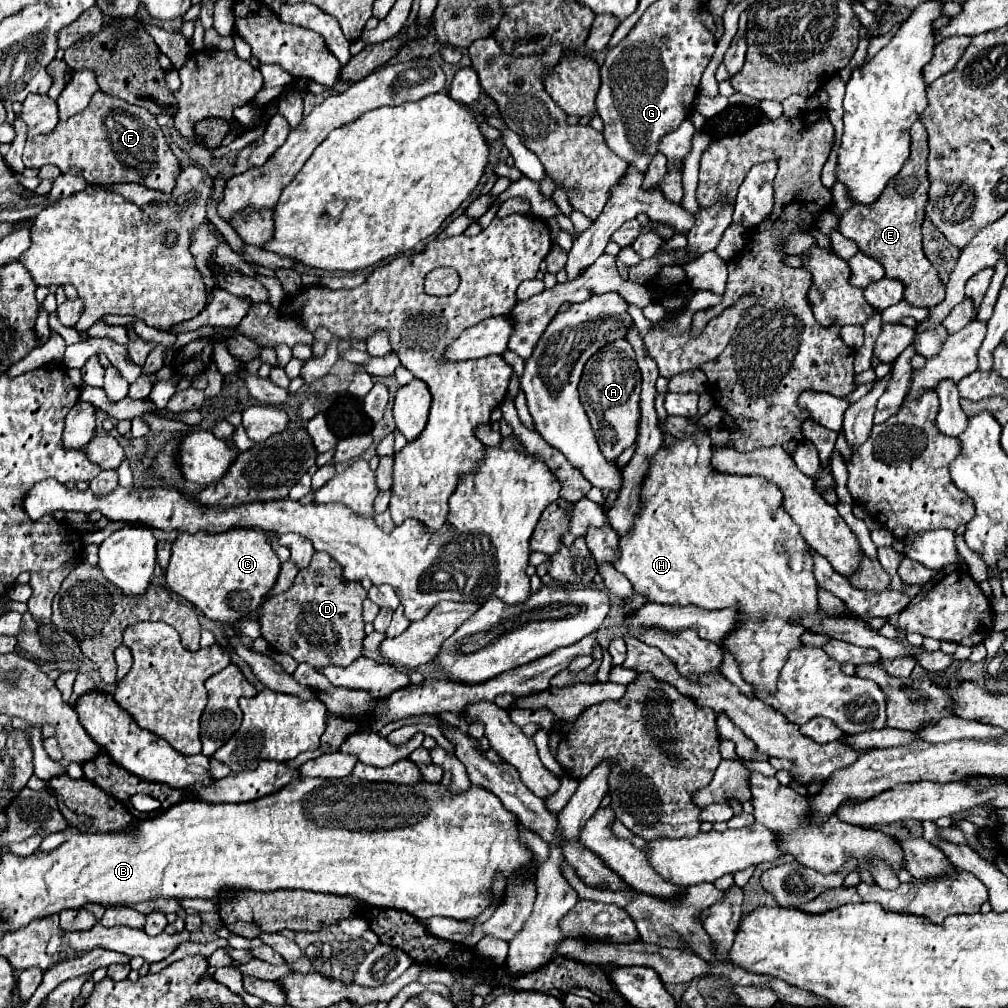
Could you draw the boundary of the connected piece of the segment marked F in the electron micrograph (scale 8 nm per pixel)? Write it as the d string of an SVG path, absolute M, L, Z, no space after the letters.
M97 91L81 113L59 121L49 135L29 139L23 151L23 163L25 167L37 169L57 165L61 173L83 177L87 183L97 185L135 181L167 195L173 191L181 173L181 165L159 129L155 115L103 91Z

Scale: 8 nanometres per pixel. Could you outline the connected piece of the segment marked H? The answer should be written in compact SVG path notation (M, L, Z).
M697 433L691 435L689 439L683 441L675 441L673 447L659 449L655 457L651 457L651 467L647 471L647 477L643 481L643 491L641 491L641 499L643 499L643 507L635 519L635 527L619 539L619 549L621 549L621 559L615 563L615 569L623 575L627 575L627 579L633 583L635 591L641 591L649 603L671 603L671 605L697 605L701 609L721 609L721 607L735 607L737 611L737 623L735 623L735 631L729 633L719 647L725 653L731 653L737 659L737 665L741 669L743 679L755 687L755 689L763 689L763 691L773 691L773 687L777 685L777 675L781 671L781 667L787 663L789 659L789 651L795 651L797 647L801 647L801 635L807 633L809 629L801 627L801 615L809 615L809 613L817 613L819 611L819 603L817 603L817 581L813 577L813 559L807 551L807 543L801 537L797 525L793 523L793 519L787 515L785 507L783 507L783 493L779 491L779 487L775 483L769 483L765 477L739 477L739 475L723 475L717 473L711 463L711 439L707 433Z

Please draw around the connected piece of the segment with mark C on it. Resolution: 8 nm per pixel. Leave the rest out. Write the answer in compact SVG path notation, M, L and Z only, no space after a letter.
M237 527L225 533L181 533L173 541L171 561L165 569L165 583L171 591L199 607L207 619L219 623L235 623L235 619L253 613L261 599L269 595L279 569L281 563L277 553L271 549L263 531Z

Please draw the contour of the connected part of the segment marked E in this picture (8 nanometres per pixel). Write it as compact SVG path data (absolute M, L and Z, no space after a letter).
M921 121L915 123L911 131L911 155L905 167L889 181L881 199L873 207L849 207L843 211L839 221L839 231L853 239L861 253L877 259L885 267L885 277L905 283L905 301L913 307L933 307L945 299L945 285L941 283L937 271L927 261L921 247L921 223L925 219L925 205L929 201L929 175L925 171L929 147L927 135Z

